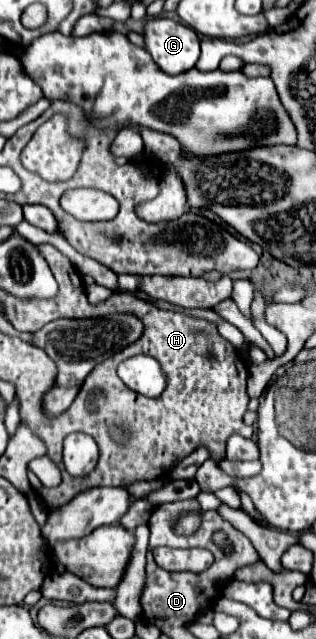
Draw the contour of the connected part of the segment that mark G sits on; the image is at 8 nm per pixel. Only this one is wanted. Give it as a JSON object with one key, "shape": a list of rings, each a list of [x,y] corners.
{"shape":[[[152,18],[144,30],[146,50],[168,74],[180,74],[196,66],[200,38],[194,30],[170,18]]]}

